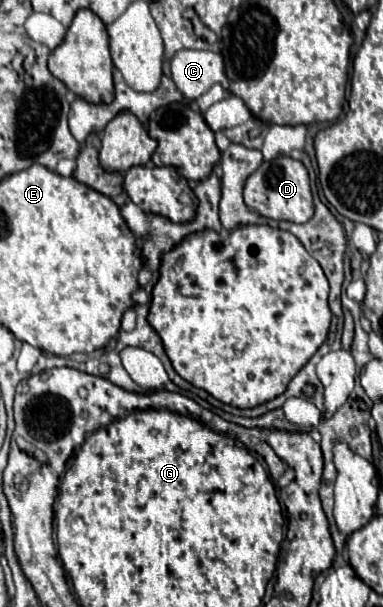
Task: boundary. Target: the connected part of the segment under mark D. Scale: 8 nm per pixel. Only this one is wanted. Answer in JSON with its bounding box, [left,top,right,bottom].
[245,157,313,223]

